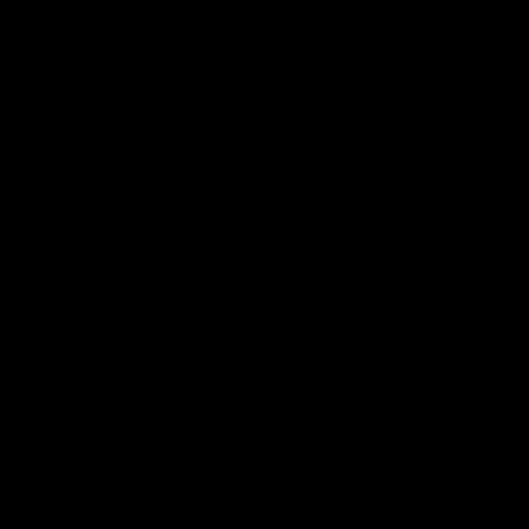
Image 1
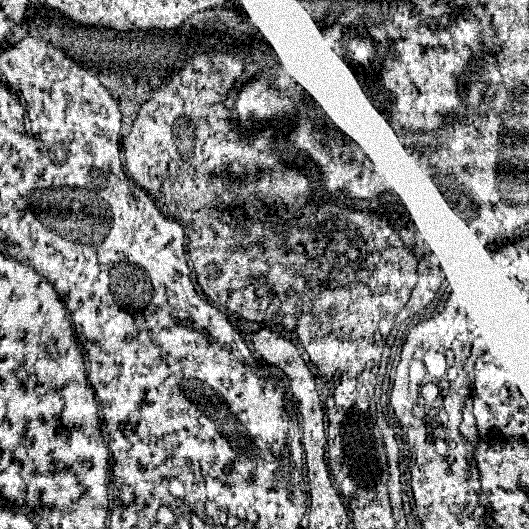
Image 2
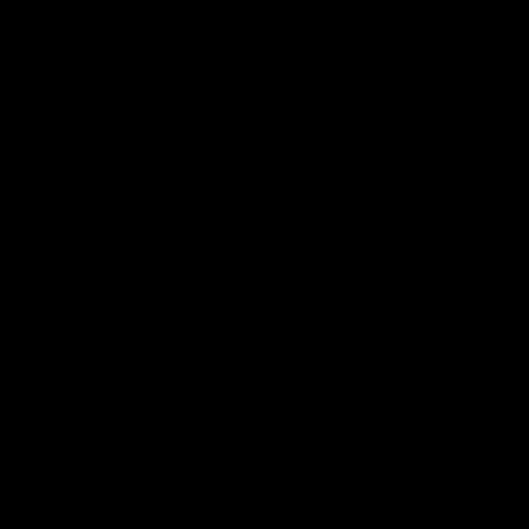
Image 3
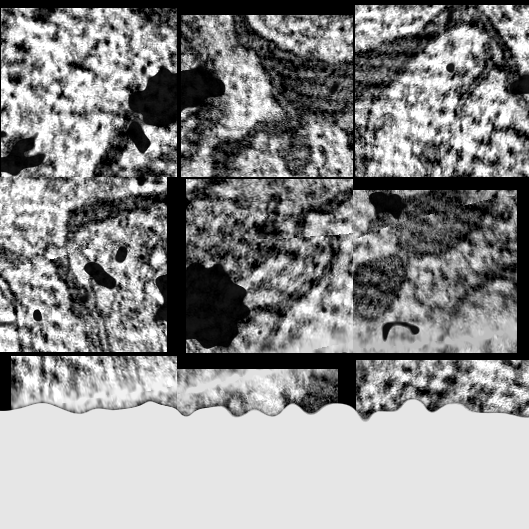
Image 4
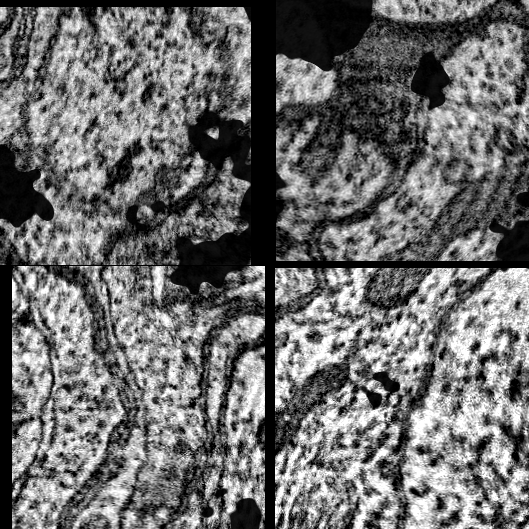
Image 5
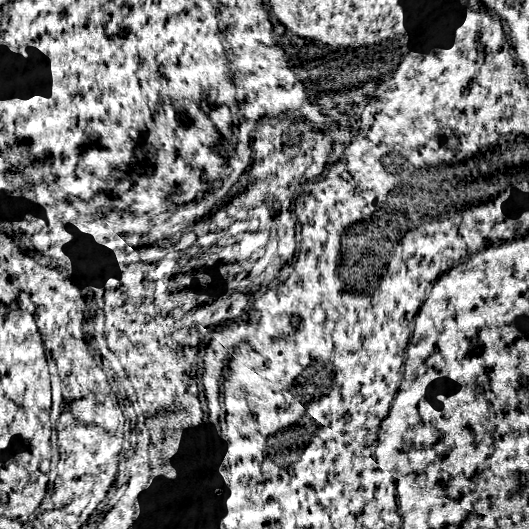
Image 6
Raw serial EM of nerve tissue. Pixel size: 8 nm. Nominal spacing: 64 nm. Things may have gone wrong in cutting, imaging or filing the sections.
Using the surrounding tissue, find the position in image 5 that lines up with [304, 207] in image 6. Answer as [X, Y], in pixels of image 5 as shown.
[326, 247]

